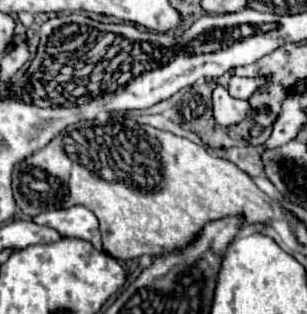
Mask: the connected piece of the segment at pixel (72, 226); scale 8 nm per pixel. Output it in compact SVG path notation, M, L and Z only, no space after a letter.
M72 206L66 210L54 210L54 212L42 212L32 218L36 224L50 226L58 230L62 236L68 238L82 238L90 242L96 250L102 250L100 232L98 232L98 218L94 212L90 212L84 206Z

